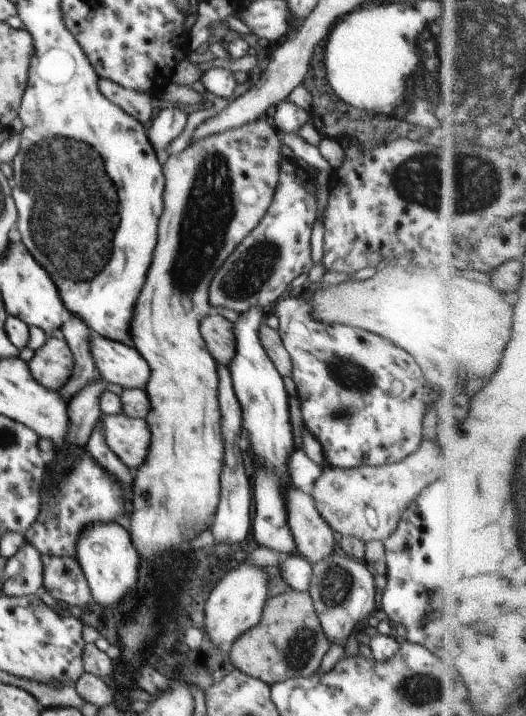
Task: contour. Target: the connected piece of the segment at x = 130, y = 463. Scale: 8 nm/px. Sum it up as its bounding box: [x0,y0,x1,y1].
[99,413,152,468]

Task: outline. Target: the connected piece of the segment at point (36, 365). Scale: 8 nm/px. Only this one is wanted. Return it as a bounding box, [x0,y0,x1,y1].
[28,337,74,392]

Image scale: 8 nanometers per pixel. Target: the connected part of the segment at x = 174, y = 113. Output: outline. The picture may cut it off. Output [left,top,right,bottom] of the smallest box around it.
[147,106,188,162]

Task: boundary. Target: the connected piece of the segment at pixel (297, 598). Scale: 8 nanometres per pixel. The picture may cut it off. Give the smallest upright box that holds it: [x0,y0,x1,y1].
[229,589,330,686]

